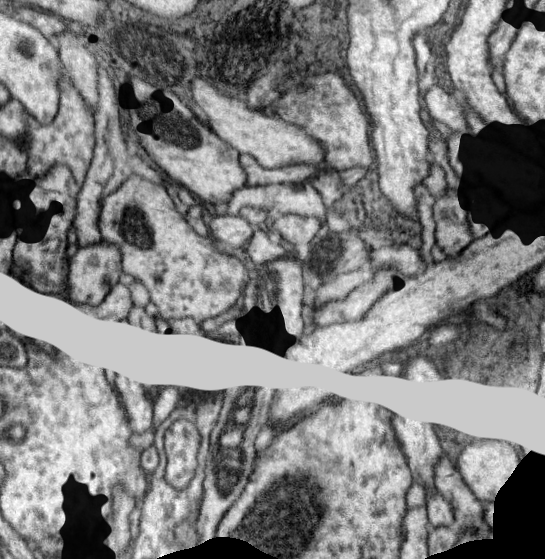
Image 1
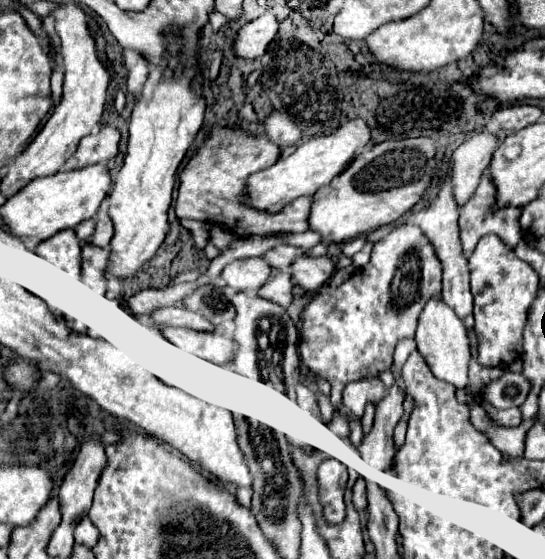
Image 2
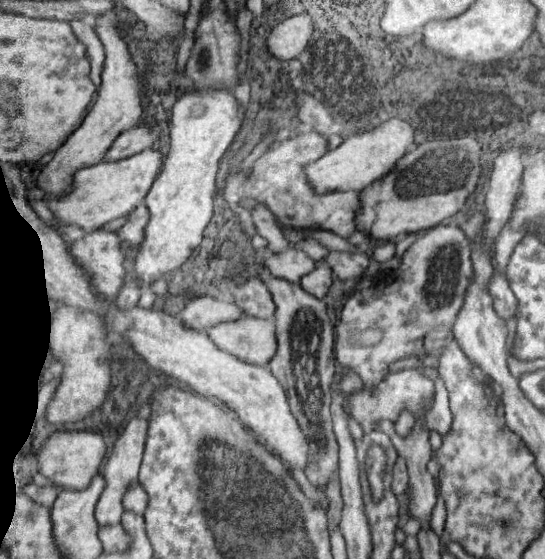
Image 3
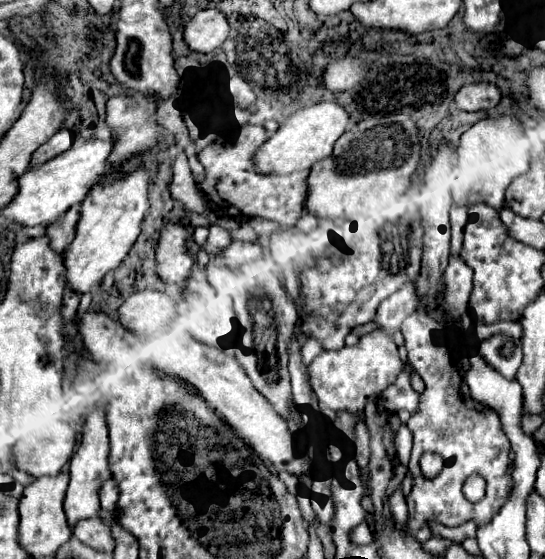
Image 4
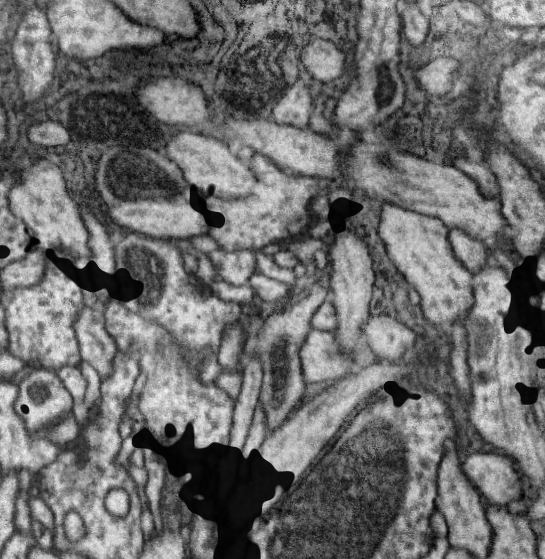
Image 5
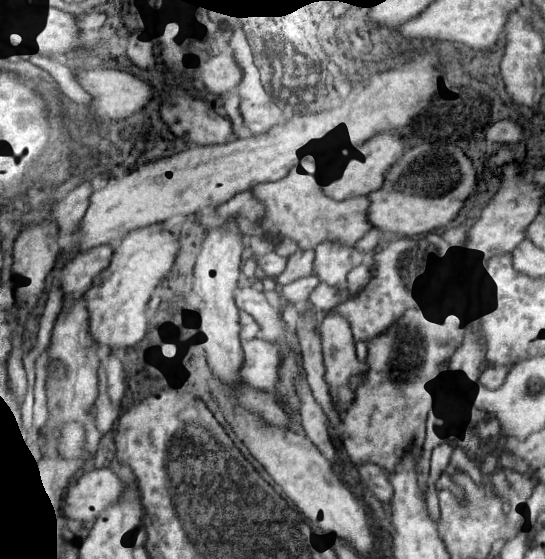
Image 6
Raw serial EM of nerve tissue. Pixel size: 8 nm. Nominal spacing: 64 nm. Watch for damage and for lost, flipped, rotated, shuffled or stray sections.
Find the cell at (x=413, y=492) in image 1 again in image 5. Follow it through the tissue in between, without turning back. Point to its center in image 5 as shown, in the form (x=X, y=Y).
(x=437, y=523)

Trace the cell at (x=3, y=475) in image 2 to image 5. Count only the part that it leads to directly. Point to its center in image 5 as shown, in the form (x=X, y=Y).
(x=494, y=476)

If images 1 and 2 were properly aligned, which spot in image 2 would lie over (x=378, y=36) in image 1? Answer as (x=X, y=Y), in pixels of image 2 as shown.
(x=177, y=78)

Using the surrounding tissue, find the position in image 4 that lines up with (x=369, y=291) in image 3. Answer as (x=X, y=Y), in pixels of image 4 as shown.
(x=323, y=265)

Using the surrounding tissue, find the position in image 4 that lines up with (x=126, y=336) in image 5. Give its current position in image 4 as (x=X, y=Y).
(x=417, y=296)

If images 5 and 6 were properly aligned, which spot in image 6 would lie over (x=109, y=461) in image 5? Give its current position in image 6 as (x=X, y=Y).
(x=466, y=458)

